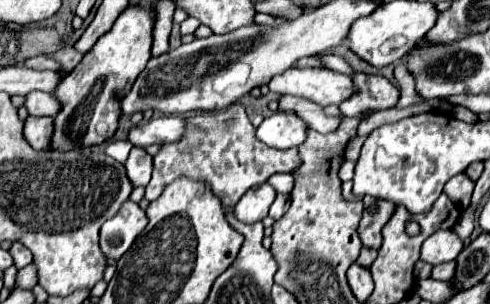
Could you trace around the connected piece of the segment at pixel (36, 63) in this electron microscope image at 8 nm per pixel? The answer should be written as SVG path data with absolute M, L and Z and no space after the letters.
M39 55L39 57L31 57L31 59L25 59L23 65L25 65L25 67L33 67L33 69L53 69L53 71L57 69L57 63L51 61L51 59L47 59L47 57L43 57L43 55Z

